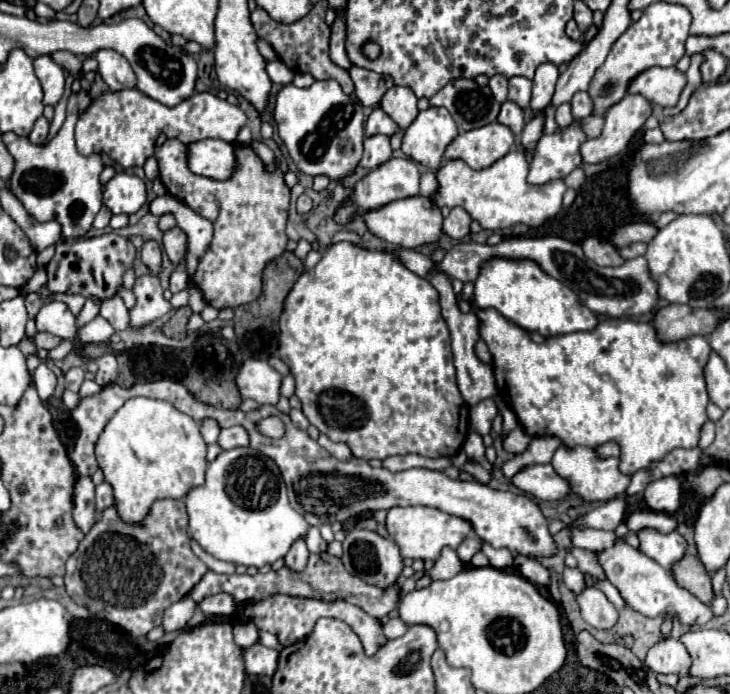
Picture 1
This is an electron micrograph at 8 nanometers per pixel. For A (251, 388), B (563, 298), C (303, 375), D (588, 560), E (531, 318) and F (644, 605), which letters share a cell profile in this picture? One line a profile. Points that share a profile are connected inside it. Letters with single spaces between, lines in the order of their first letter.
A
B E
C
D
F

